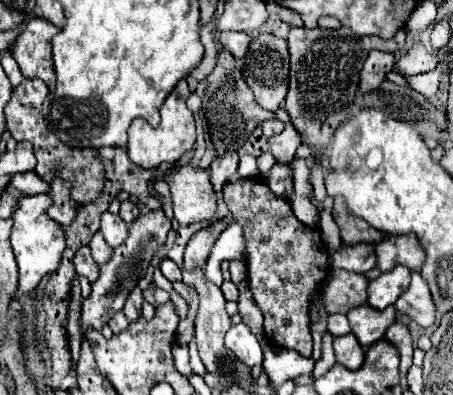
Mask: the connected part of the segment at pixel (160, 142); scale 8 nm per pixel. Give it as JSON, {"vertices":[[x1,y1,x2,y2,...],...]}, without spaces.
{"vertices":[[180,80,162,104,162,110,160,110,162,122,158,128,152,128,143,118,135,118,131,122,128,128,126,152,134,164,138,164,142,168,158,168,160,164,178,162,182,158,182,154,192,150,192,146,196,142,196,128,194,128,194,116,186,106,188,94,190,94,190,88,188,88,186,80]]}

